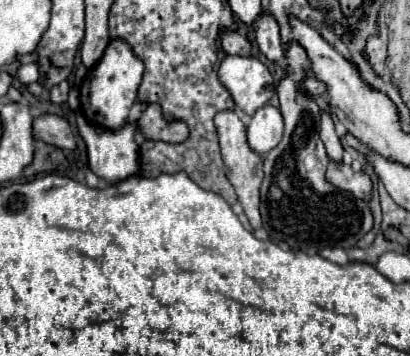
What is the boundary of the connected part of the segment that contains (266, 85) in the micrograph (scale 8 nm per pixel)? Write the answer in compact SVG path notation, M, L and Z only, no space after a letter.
M225 55L219 65L219 81L231 93L235 105L253 115L275 93L275 83L269 69L257 57Z

